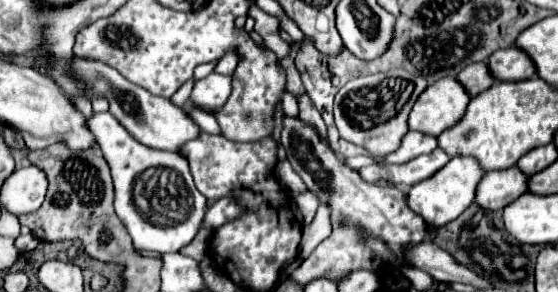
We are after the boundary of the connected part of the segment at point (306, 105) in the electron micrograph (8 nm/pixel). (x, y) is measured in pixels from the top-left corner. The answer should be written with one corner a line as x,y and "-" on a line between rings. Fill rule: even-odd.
302,95
300,101
298,101
298,105
300,105
300,119
302,119
306,125
310,125
310,127
318,133
318,137
326,143
326,125
322,123
320,113
312,107
310,99
308,99
306,95

